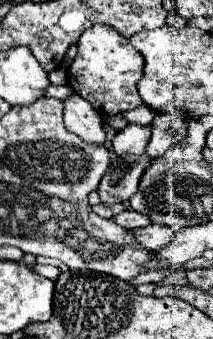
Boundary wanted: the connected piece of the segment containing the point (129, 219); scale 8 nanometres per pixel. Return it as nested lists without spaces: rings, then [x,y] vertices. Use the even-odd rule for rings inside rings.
[[[123,210],[121,214],[115,214],[113,220],[115,220],[119,226],[127,228],[127,230],[135,230],[135,228],[141,228],[141,226],[151,224],[149,218],[145,218],[143,214],[139,214],[139,212],[135,212],[135,210]]]

